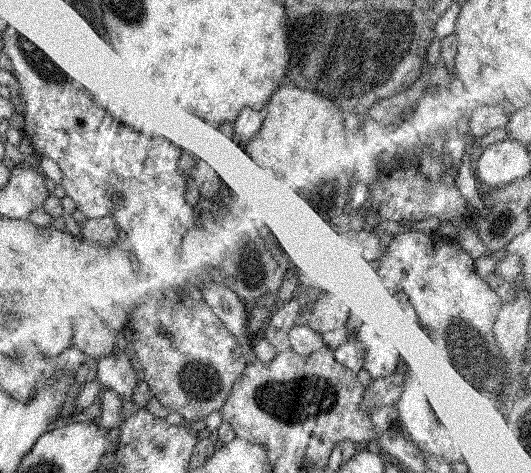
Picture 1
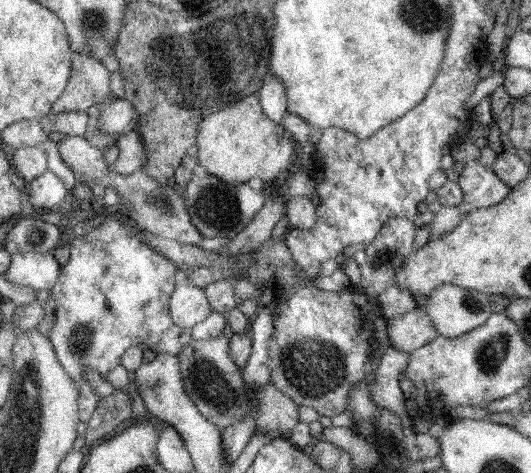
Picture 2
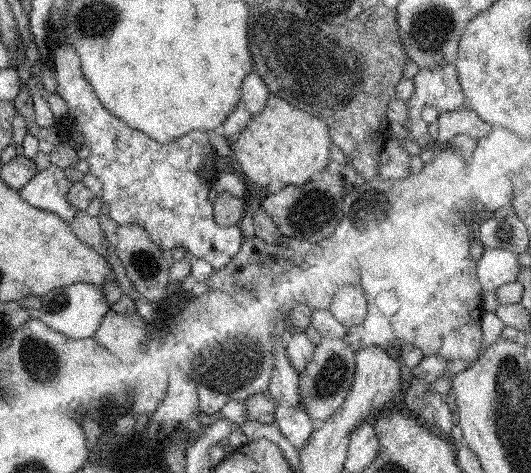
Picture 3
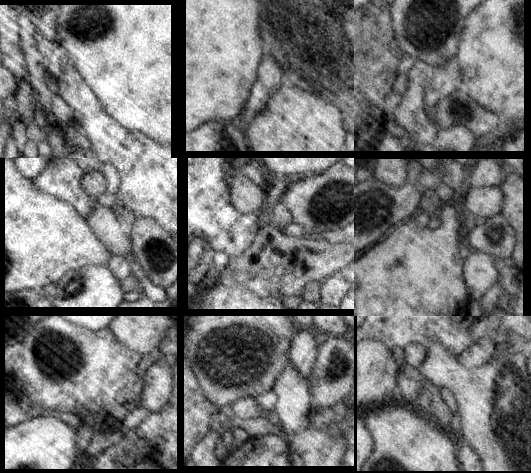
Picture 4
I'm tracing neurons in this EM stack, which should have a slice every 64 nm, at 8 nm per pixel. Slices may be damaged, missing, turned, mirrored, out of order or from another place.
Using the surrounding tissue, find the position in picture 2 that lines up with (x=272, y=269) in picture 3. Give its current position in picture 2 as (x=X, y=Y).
(x=254, y=264)

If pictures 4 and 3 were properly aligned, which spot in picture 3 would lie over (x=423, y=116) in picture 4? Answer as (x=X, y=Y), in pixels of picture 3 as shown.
(x=426, y=126)

